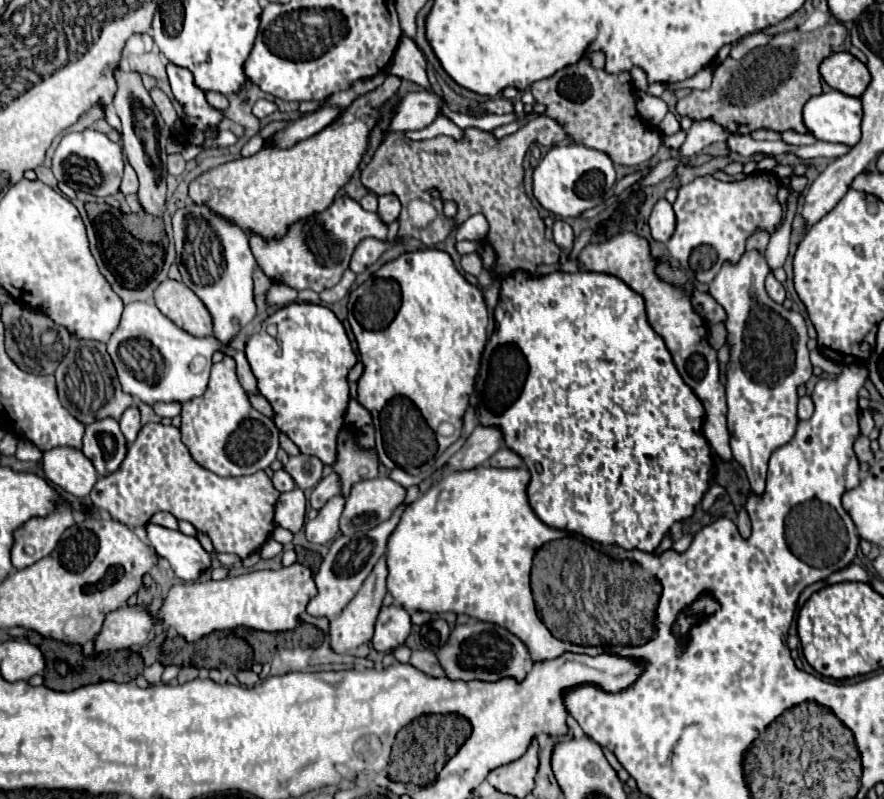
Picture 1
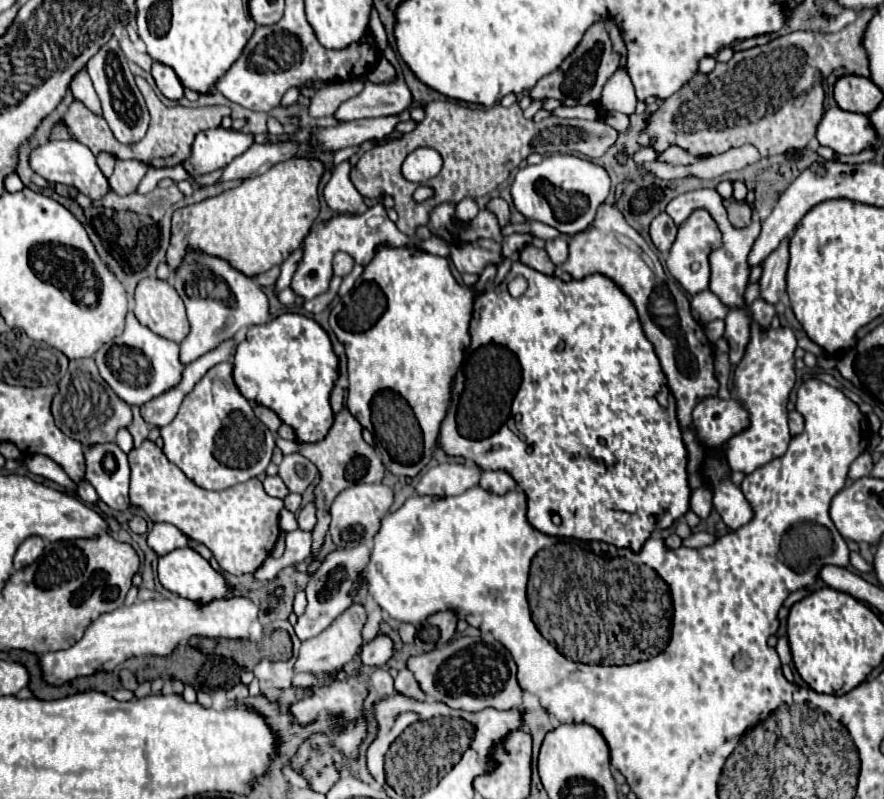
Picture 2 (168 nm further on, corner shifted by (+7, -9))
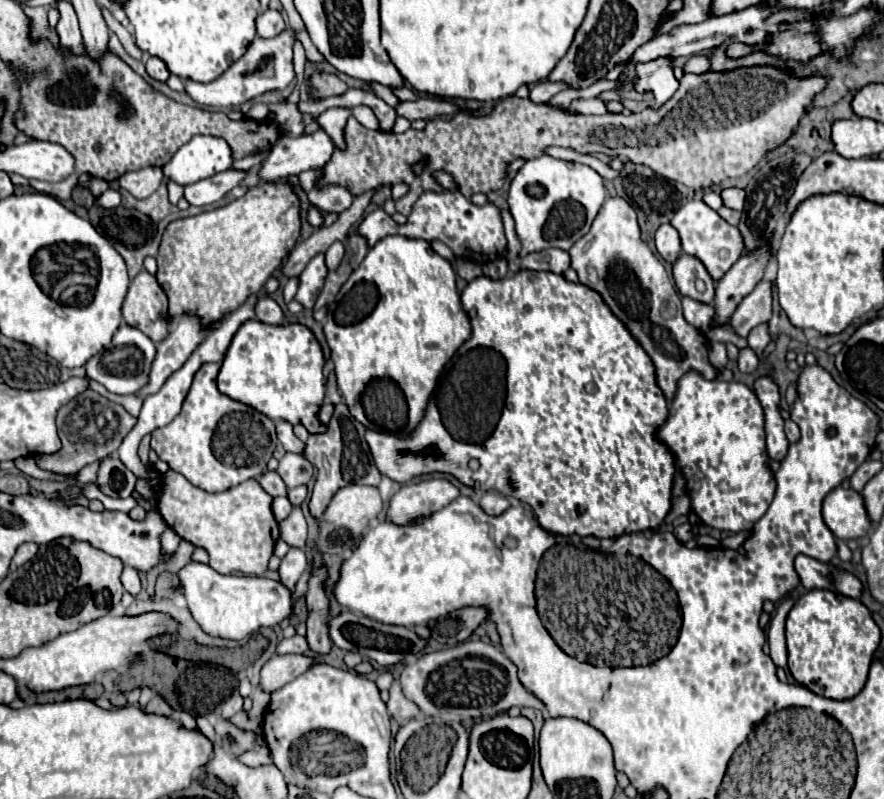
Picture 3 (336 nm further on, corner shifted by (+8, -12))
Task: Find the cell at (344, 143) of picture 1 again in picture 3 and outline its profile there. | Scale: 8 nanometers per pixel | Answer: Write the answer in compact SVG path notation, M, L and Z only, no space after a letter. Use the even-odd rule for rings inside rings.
M264 182L250 188L242 198L210 210L198 216L180 218L170 222L164 230L160 252L158 252L158 272L156 278L164 288L170 302L170 316L190 312L202 318L202 324L222 320L228 312L236 310L248 300L248 296L262 290L266 280L280 268L284 258L296 246L300 236L300 198L296 196L292 184L288 182Z

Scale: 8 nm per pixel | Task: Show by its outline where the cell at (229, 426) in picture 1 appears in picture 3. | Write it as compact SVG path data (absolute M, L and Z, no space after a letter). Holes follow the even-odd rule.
M204 364L200 372L196 372L192 388L182 404L182 412L164 428L156 428L152 432L152 442L150 446L154 452L178 474L182 474L190 484L206 490L206 492L224 492L232 486L238 486L250 478L258 478L266 472L266 464L272 458L272 452L276 448L276 430L274 422L256 412L254 408L236 402L222 394L216 386L216 378L220 372L220 364Z

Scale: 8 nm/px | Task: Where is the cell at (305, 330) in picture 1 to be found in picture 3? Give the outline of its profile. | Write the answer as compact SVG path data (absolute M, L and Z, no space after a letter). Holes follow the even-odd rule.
M246 320L234 334L224 356L218 390L272 420L304 424L310 434L326 432L326 424L318 418L326 392L324 354L316 336L304 324L270 326L258 320Z

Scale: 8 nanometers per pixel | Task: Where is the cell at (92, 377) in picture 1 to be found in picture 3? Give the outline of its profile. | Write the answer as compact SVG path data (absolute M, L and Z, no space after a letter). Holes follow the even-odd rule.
M84 390L58 410L56 426L62 440L62 450L52 456L36 456L36 464L56 474L76 474L82 466L114 454L134 424L136 418L128 414L120 404L96 394L94 390Z

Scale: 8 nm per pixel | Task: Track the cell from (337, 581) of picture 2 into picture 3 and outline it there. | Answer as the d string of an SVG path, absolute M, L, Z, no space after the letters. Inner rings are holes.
M292 636L288 640L280 640L278 644L278 654L308 654L310 648L308 648L308 642L306 642L306 636Z

